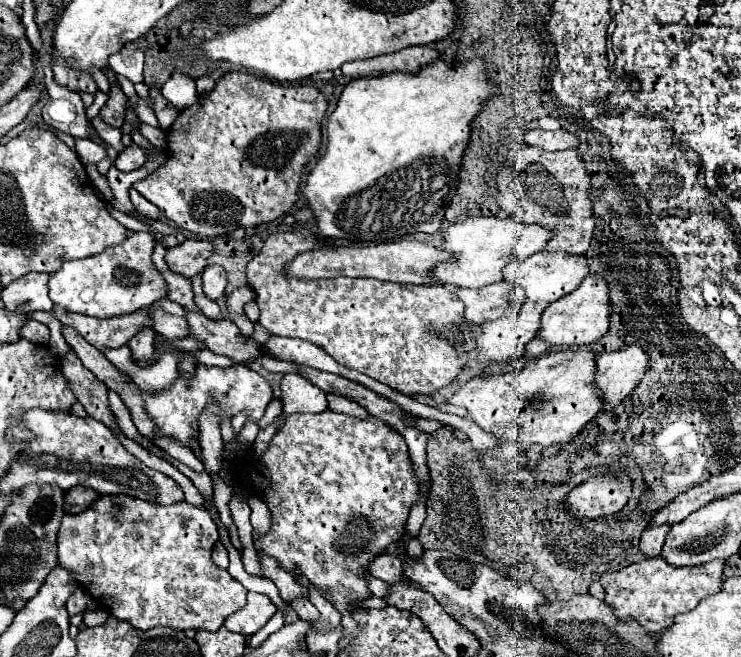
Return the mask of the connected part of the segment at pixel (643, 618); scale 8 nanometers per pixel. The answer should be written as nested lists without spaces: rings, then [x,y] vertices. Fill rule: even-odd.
[[[661,557],[631,563],[621,571],[603,575],[603,581],[599,581],[605,589],[603,601],[613,607],[617,619],[637,619],[637,623],[641,623],[645,631],[649,631],[651,635],[659,635],[669,627],[669,623],[673,623],[673,617],[677,613],[691,611],[703,597],[721,591],[723,563],[723,559],[717,559],[697,567],[671,567]]]

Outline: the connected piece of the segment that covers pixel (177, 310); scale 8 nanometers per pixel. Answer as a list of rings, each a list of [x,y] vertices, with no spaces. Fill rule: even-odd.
[[[165,297],[153,303],[153,307],[147,307],[147,311],[149,311],[149,319],[153,319],[153,329],[157,335],[165,339],[187,337],[189,329],[185,323],[185,311],[179,303]]]

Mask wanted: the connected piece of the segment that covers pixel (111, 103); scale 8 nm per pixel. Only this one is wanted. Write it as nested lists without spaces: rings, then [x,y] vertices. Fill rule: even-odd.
[[[111,85],[109,99],[107,99],[105,107],[99,111],[99,117],[111,127],[121,127],[125,123],[125,107],[127,107],[125,93],[121,91],[121,87]]]

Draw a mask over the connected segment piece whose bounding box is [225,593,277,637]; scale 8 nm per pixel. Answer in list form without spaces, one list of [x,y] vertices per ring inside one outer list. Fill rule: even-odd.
[[[247,593],[245,607],[235,611],[233,615],[229,615],[225,619],[225,627],[229,631],[249,637],[249,635],[257,633],[275,613],[277,613],[277,607],[271,603],[271,599],[267,595]]]

